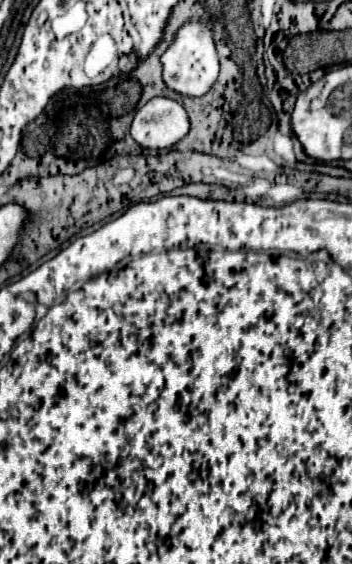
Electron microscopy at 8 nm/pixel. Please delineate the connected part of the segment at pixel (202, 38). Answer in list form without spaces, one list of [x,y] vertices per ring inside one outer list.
[[[199,18],[181,24],[181,28],[175,32],[171,46],[161,56],[161,68],[163,68],[161,76],[167,88],[183,96],[203,96],[219,76],[219,60],[213,42],[213,30],[209,28],[209,24]]]

